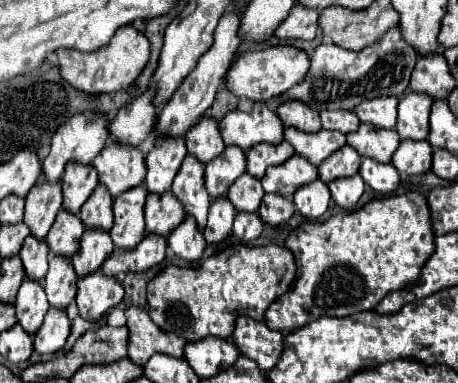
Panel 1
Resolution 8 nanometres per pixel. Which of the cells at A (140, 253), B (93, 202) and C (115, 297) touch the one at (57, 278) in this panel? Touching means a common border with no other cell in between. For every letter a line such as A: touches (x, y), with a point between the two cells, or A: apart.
A: apart
B: apart
C: touches (77, 290)

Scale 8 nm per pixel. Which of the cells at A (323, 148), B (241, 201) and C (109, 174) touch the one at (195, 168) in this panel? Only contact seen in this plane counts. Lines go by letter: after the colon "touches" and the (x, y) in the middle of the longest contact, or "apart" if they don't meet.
A: apart
B: apart
C: apart

